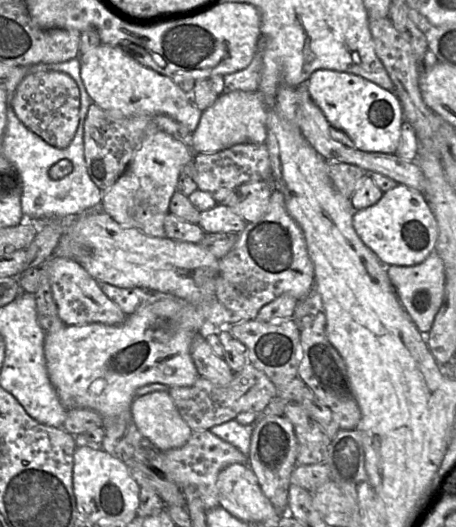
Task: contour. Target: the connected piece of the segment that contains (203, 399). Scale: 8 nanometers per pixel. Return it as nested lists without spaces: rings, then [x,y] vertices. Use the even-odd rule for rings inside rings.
[[[247,363],[234,373],[227,386],[219,386],[204,377],[199,377],[192,386],[168,388],[182,419],[194,430],[209,430],[211,427],[235,419],[241,412],[262,413],[269,402],[277,396],[275,384],[262,371]]]

